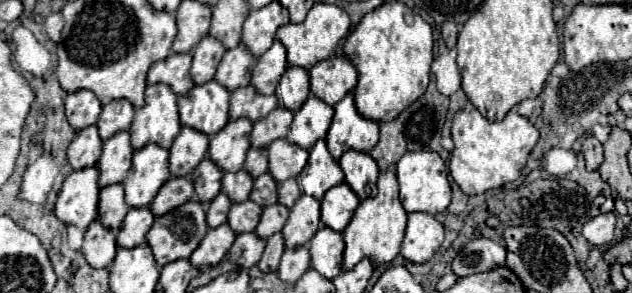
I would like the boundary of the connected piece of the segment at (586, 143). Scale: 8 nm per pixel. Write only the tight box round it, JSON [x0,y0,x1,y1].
[583,136,603,172]

